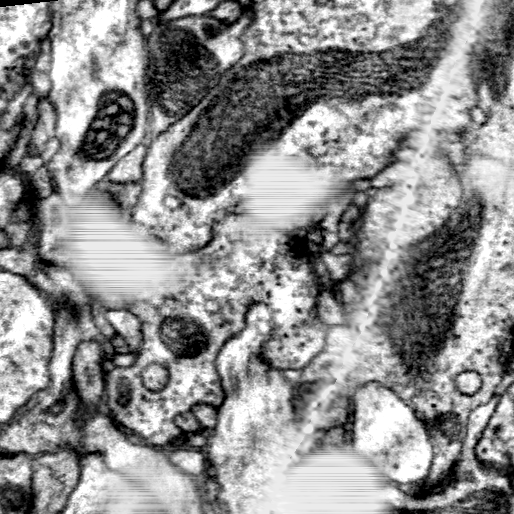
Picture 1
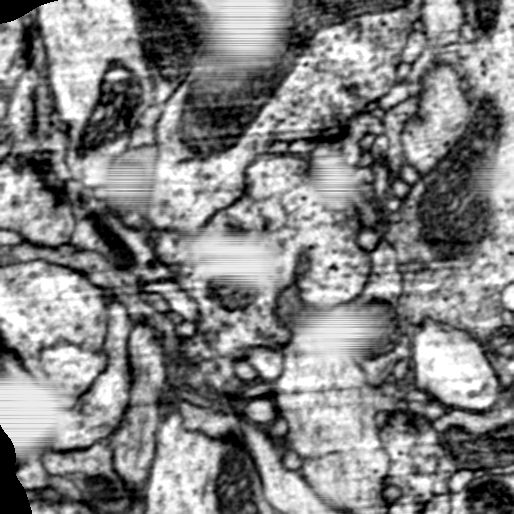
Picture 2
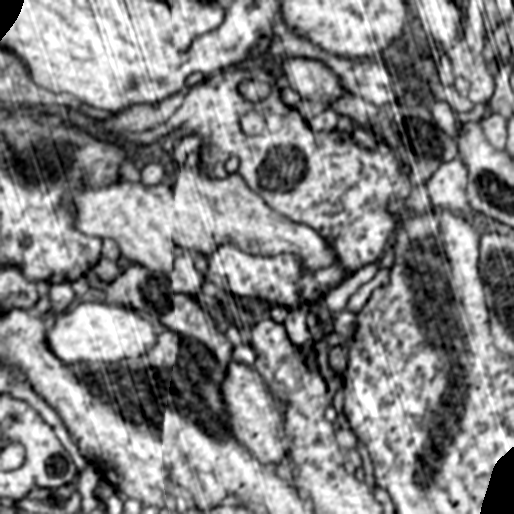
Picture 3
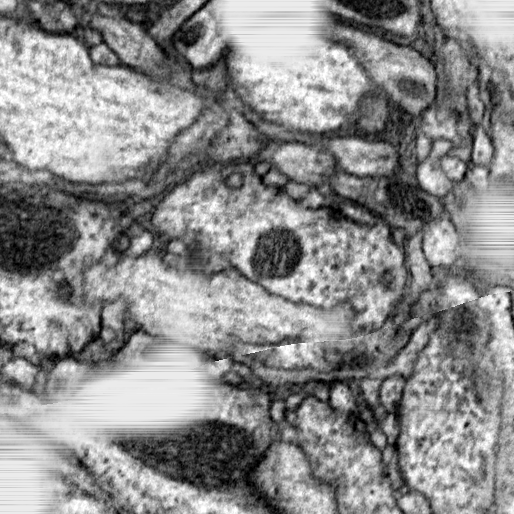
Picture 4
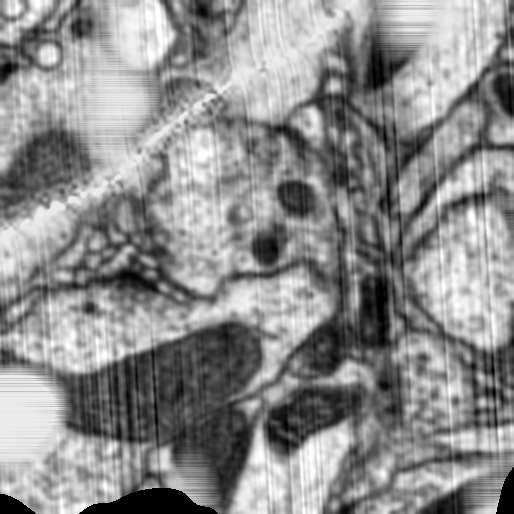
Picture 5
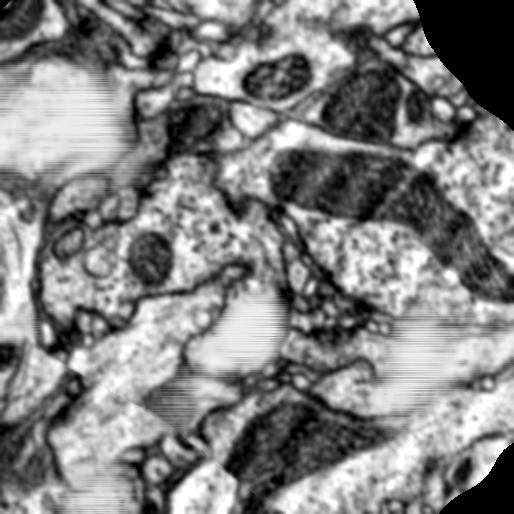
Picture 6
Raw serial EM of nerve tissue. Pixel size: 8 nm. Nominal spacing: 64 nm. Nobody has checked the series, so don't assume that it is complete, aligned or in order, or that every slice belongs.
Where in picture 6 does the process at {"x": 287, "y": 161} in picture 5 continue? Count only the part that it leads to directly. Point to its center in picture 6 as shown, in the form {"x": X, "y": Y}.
{"x": 186, "y": 233}

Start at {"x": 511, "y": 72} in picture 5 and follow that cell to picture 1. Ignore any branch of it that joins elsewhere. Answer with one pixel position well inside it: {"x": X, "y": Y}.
{"x": 10, "y": 478}

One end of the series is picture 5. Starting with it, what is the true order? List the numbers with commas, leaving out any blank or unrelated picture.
5, 2, 1, 6, 3, 4

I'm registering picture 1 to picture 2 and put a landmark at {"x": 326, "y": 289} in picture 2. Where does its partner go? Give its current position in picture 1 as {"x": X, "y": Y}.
{"x": 278, "y": 354}

